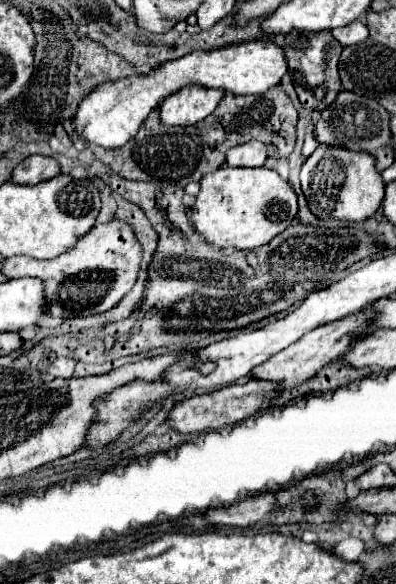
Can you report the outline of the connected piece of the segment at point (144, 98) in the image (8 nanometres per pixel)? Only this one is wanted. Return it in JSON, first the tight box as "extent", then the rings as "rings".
{"extent":[75,38,287,148],"rings":[[[271,38],[241,42],[223,46],[207,52],[191,52],[179,60],[171,60],[155,68],[145,76],[131,76],[123,80],[113,80],[109,84],[101,84],[95,88],[87,100],[83,100],[75,114],[75,130],[83,140],[99,144],[103,148],[121,148],[125,146],[149,112],[159,106],[169,94],[183,88],[185,84],[199,82],[209,88],[223,88],[233,94],[263,94],[271,86],[279,84],[287,74],[287,60],[283,56],[283,48],[275,44]]]}

